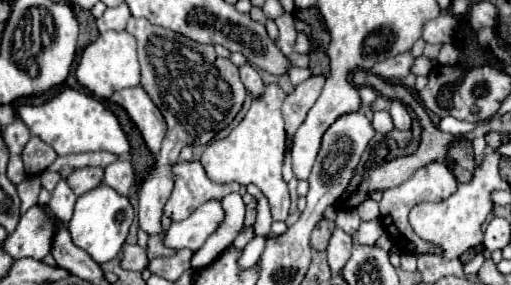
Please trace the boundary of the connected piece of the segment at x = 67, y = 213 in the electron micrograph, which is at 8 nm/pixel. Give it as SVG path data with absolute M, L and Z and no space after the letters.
M60 180L58 186L54 188L52 192L52 200L50 200L50 210L52 214L62 220L64 224L72 218L72 212L74 212L74 204L76 204L76 196L74 192L70 190L70 186L66 184L66 180Z

